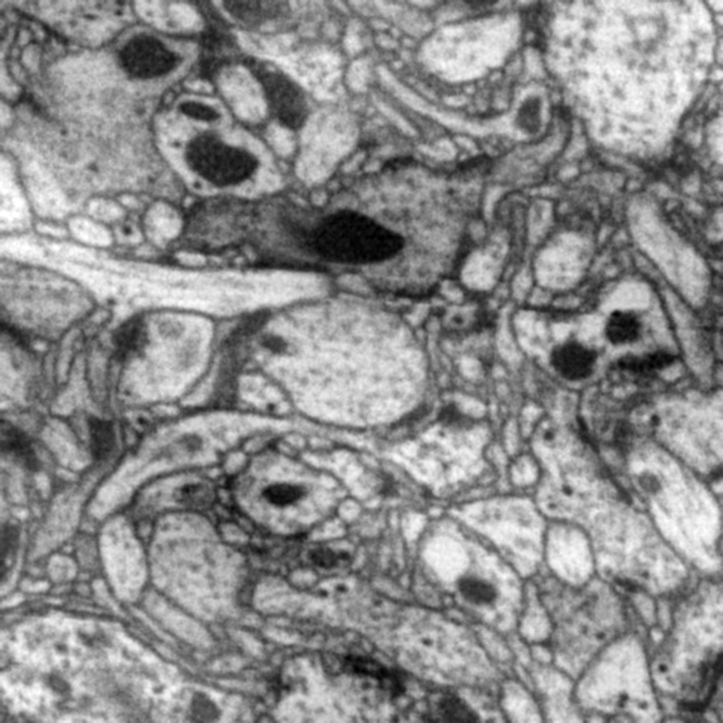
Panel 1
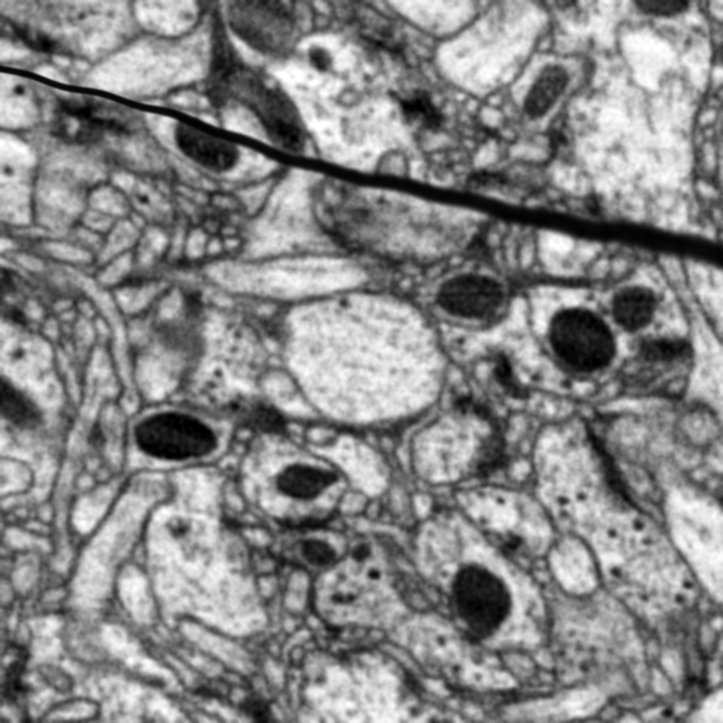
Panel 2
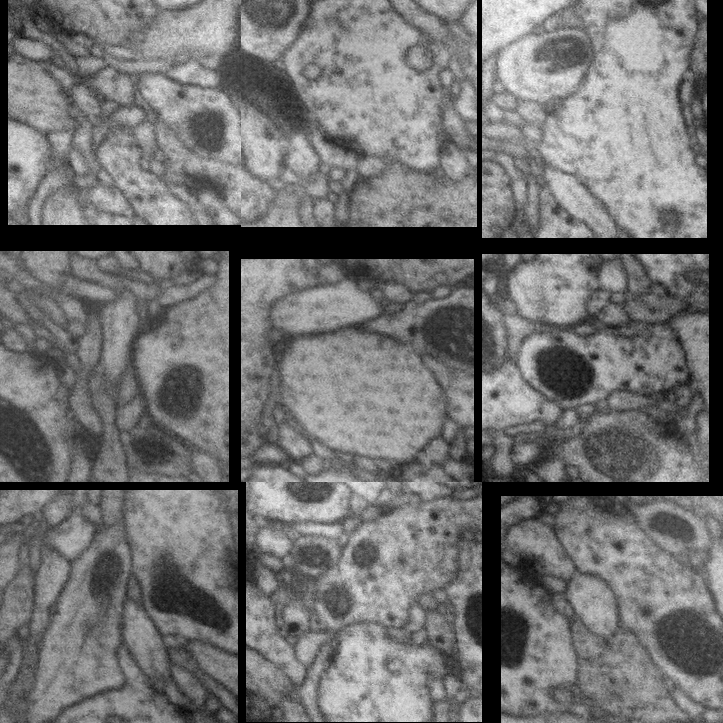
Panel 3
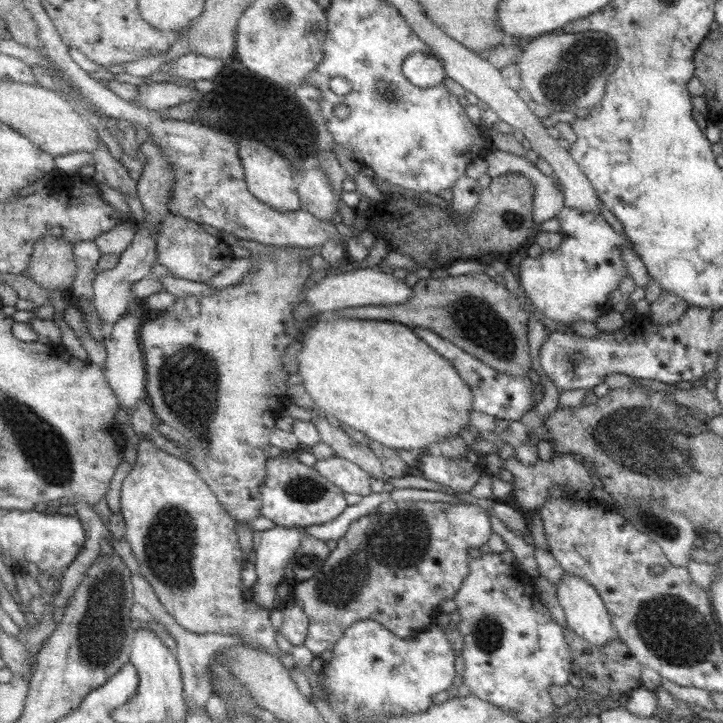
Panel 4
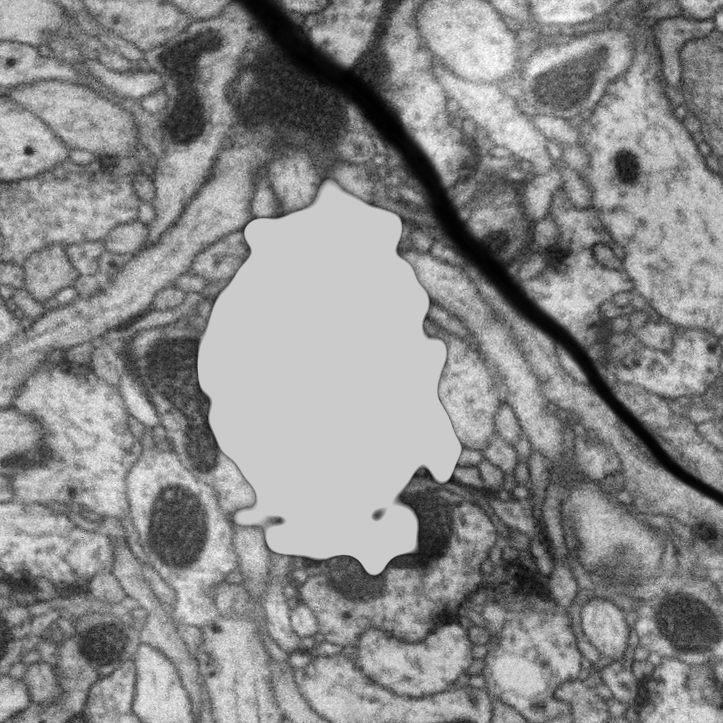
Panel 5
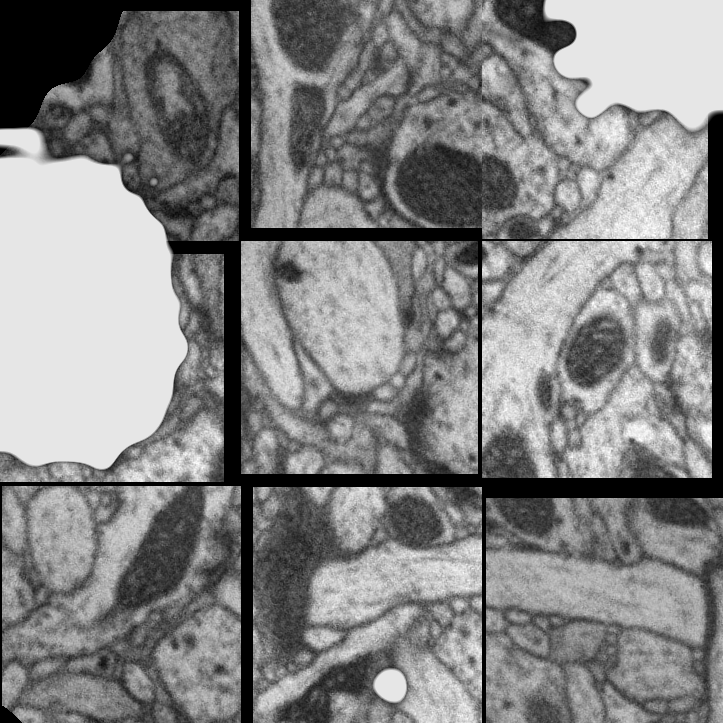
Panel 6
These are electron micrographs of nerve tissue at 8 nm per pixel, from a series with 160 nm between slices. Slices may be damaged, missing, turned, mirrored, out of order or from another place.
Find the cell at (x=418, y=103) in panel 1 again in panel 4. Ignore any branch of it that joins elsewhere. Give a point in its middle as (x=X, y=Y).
(x=565, y=72)

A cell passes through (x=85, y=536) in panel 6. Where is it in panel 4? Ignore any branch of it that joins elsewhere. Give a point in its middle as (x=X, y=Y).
(x=465, y=6)

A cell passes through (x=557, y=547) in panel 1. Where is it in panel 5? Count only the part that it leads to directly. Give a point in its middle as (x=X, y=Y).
(x=605, y=625)

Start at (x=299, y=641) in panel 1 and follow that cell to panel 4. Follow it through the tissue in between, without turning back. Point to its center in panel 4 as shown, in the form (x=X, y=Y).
(x=189, y=548)

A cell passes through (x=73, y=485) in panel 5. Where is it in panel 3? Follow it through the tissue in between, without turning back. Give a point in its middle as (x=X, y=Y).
(x=8, y=423)

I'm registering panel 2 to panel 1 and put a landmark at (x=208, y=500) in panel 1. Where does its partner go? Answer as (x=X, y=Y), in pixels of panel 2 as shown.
(x=210, y=493)

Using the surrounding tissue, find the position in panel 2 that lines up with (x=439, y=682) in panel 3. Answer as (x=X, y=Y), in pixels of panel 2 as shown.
(x=436, y=680)

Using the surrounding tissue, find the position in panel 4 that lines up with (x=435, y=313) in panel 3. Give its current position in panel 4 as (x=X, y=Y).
(x=443, y=295)

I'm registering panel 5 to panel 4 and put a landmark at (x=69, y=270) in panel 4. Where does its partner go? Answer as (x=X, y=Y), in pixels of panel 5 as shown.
(x=74, y=265)

